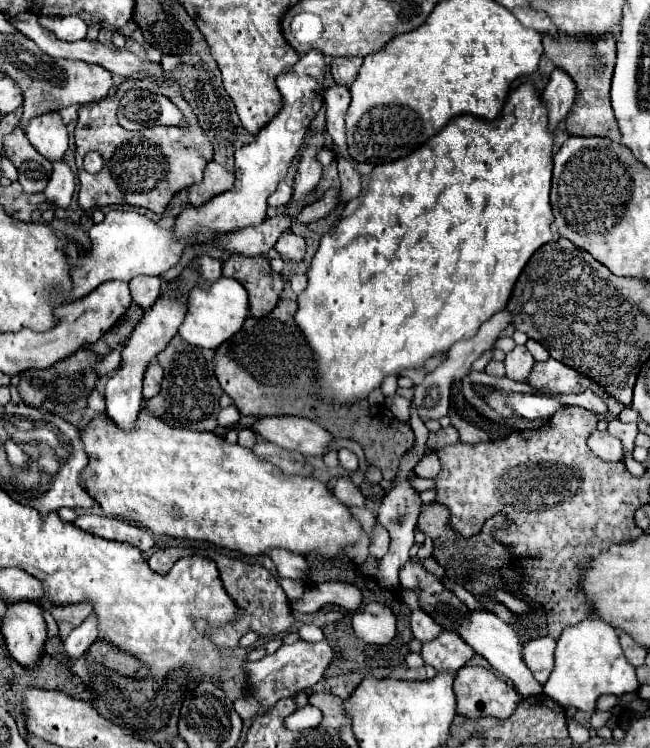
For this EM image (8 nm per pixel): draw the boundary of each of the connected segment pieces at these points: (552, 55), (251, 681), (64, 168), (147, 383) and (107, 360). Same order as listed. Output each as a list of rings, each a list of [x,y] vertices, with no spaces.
[[[544,37],[544,55],[562,71],[566,71],[578,89],[576,101],[566,117],[568,135],[576,137],[594,137],[602,135],[612,141],[620,141],[618,123],[610,107],[610,81],[616,61],[616,41],[602,37],[602,41],[582,41],[582,39],[562,39],[562,37]]]
[[[328,639],[320,643],[308,643],[308,641],[296,641],[292,645],[282,645],[274,655],[264,657],[262,661],[246,663],[246,673],[248,673],[248,684],[250,685],[250,695],[244,701],[236,701],[234,709],[236,713],[246,721],[254,713],[267,711],[272,708],[282,697],[294,697],[300,689],[316,685],[328,665],[334,659],[334,647],[330,645]]]
[[[64,161],[54,163],[52,177],[50,177],[50,181],[48,181],[46,189],[44,189],[46,201],[54,203],[54,207],[66,209],[70,205],[74,189],[76,189],[76,185],[74,185],[74,173],[72,173],[72,169]]]
[[[154,361],[154,363],[150,363],[146,367],[146,373],[144,373],[144,381],[142,381],[144,399],[150,399],[150,397],[154,397],[158,393],[160,381],[162,381],[162,367],[158,365],[158,361]]]
[[[120,343],[112,353],[108,353],[106,357],[102,357],[102,361],[98,363],[98,377],[104,377],[104,375],[110,375],[112,371],[116,371],[122,363],[122,349],[124,349],[124,343]]]

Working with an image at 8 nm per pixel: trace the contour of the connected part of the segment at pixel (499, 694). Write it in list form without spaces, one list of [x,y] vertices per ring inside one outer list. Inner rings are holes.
[[[462,667],[454,679],[454,691],[458,699],[456,711],[466,717],[490,715],[506,719],[524,699],[510,683],[484,667]]]

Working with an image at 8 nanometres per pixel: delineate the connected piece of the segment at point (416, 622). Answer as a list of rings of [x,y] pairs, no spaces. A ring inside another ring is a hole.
[[[420,609],[412,611],[410,627],[412,627],[414,637],[420,639],[420,641],[430,641],[430,639],[434,639],[442,631],[442,627],[438,623],[434,623],[434,619],[430,615],[422,613]]]

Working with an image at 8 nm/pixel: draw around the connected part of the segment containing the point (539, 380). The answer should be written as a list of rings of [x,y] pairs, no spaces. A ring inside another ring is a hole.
[[[554,359],[536,363],[532,367],[528,385],[542,393],[582,393],[582,391],[590,389],[608,405],[608,413],[598,415],[602,421],[608,421],[608,417],[618,417],[618,413],[622,411],[622,405],[618,401],[610,399],[608,393],[598,383],[590,381],[588,377],[580,375],[578,371],[562,365],[560,361],[554,361]]]

